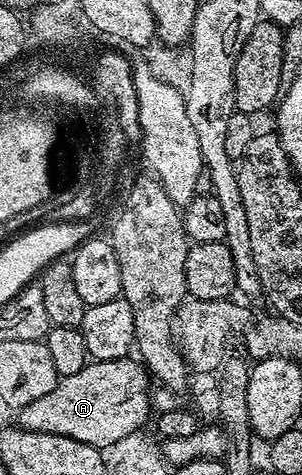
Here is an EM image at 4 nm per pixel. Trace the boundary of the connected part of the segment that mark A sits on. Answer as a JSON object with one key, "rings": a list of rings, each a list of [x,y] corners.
{"rings":[[[132,357],[106,362],[90,361],[75,376],[58,378],[47,396],[16,411],[20,429],[67,436],[83,444],[108,448],[123,436],[136,434],[151,417],[151,378],[144,365]]]}

